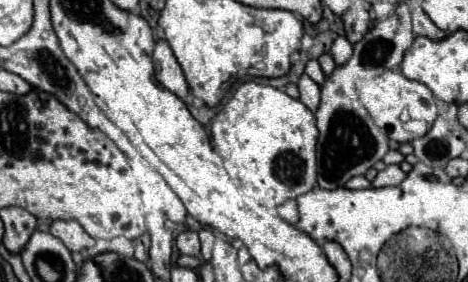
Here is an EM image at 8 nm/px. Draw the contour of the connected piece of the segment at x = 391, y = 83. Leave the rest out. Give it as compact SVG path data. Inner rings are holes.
M385 71L369 81L357 83L357 93L375 125L397 143L409 143L422 137L437 117L437 105L431 91L423 83L403 77L399 71Z

